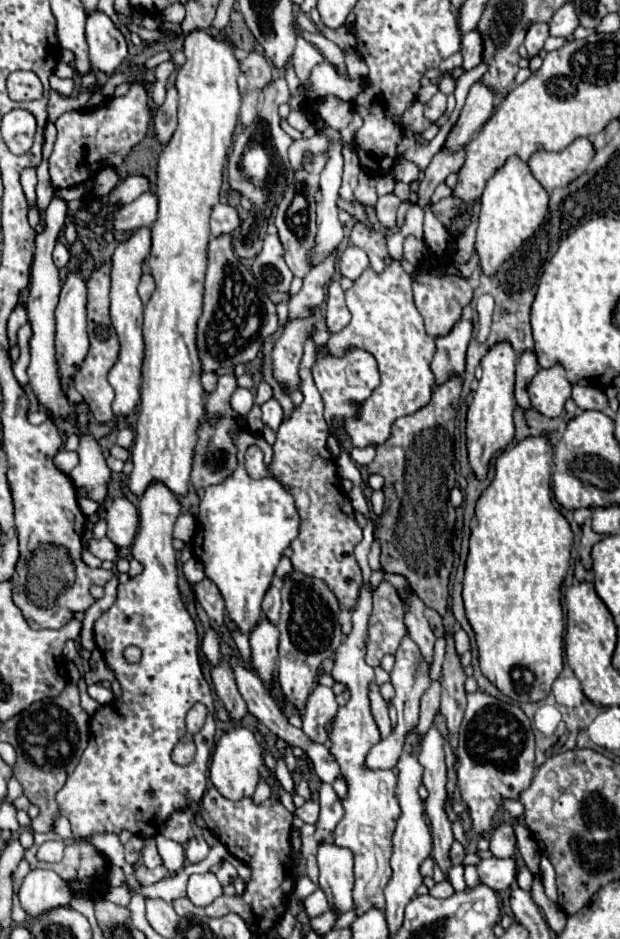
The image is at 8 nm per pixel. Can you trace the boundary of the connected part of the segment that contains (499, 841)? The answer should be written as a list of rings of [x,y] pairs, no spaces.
[[[502,824],[490,836],[490,852],[494,858],[514,858],[516,856],[516,836],[512,826]]]

